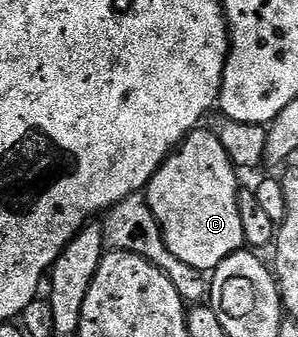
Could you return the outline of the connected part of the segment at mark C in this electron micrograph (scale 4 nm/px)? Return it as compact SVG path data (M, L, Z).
M194 129L181 146L151 177L148 200L155 220L162 227L167 249L186 265L212 273L227 257L246 246L243 221L239 221L238 168L227 157L212 130Z

